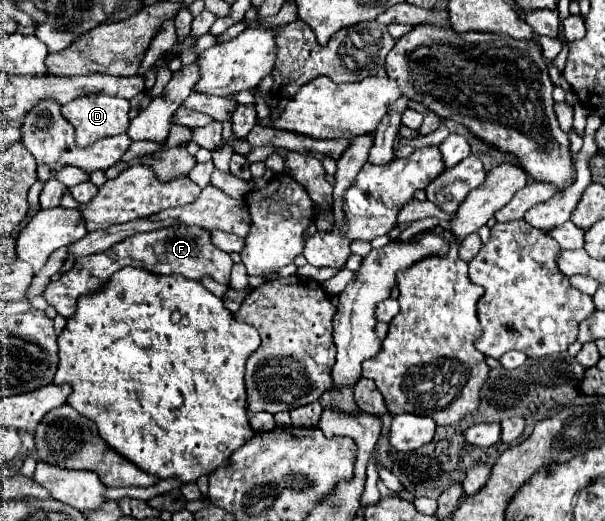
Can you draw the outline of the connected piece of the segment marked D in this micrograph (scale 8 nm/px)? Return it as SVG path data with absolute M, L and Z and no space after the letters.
M85 95L63 105L63 117L75 127L77 145L93 145L103 137L119 135L129 125L129 101L109 95Z

